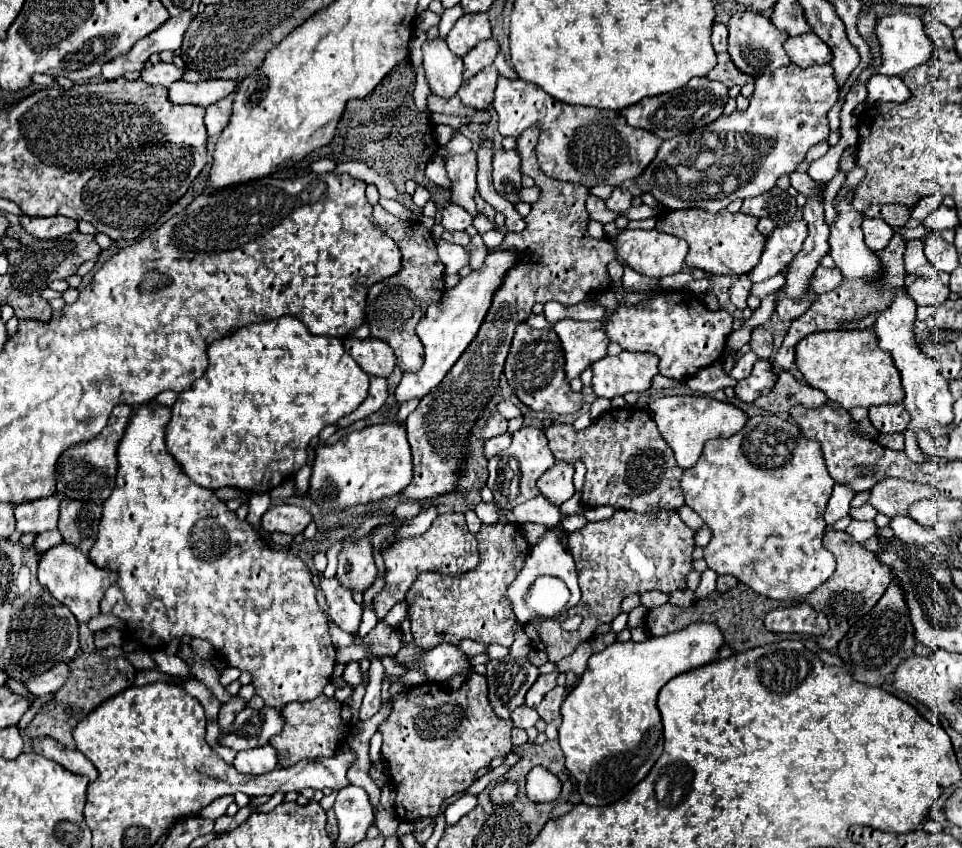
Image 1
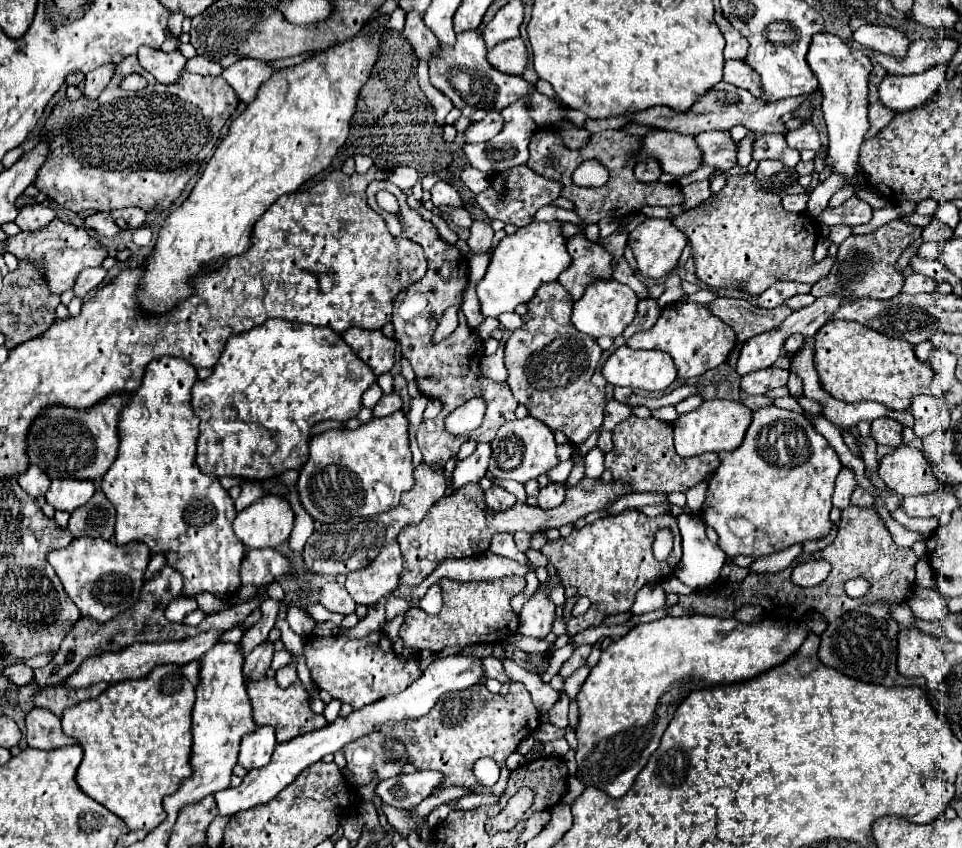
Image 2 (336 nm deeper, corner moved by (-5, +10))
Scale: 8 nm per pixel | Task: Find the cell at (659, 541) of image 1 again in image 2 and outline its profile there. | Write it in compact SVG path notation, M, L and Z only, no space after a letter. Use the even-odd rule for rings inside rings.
M625 510L621 514L595 520L593 524L587 524L583 528L573 528L573 532L567 538L549 540L541 548L541 554L557 568L563 584L579 588L577 596L565 602L565 612L563 612L569 618L567 634L575 636L577 632L589 626L603 624L605 616L627 612L633 606L635 592L641 586L671 576L681 560L681 534L673 516L649 518L637 510ZM661 528L669 528L673 532L673 552L665 562L657 562L651 550L655 532ZM579 596L587 596L591 600L591 606L583 616L573 618L571 610Z

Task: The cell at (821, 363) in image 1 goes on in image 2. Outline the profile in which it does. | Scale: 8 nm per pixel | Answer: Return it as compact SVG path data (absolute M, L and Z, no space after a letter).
M829 320L815 334L815 370L819 382L827 394L843 402L873 400L889 410L907 410L911 398L917 394L931 394L931 380L935 372L929 372L929 384L919 384L919 366L933 366L931 362L917 360L913 346L901 338L887 338L869 326L845 320Z

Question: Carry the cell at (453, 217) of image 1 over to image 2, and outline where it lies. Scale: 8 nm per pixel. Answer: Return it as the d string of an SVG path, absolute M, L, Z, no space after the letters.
M437 182L433 188L431 188L431 200L435 206L463 206L461 202L461 196L457 194L457 190L447 184L447 182Z

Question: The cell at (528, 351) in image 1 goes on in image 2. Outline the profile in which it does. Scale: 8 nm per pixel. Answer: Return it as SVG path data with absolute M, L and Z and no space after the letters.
M549 282L541 286L537 296L527 304L529 308L523 314L521 328L513 330L505 344L505 368L509 374L507 384L513 390L515 400L527 406L533 418L541 420L551 430L561 430L573 444L581 444L589 438L593 430L597 430L603 424L605 416L605 390L591 384L591 376L599 364L603 350L595 338L585 336L571 324L571 304L571 294L559 282Z

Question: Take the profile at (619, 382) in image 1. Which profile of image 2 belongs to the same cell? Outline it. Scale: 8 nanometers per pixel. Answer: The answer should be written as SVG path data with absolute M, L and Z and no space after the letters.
M619 346L603 364L601 374L611 386L661 392L677 378L673 358L661 350L633 350Z

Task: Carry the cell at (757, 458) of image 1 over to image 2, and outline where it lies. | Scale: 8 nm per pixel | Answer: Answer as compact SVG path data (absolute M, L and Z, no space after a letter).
M777 406L759 408L753 414L753 422L745 434L743 444L733 452L721 452L719 458L721 464L709 478L703 510L705 522L715 528L719 536L717 544L729 560L739 554L761 558L785 550L797 542L821 540L829 534L833 526L833 522L829 520L831 494L835 478L843 464L839 462L837 452L829 446L827 438L821 436L803 414Z

